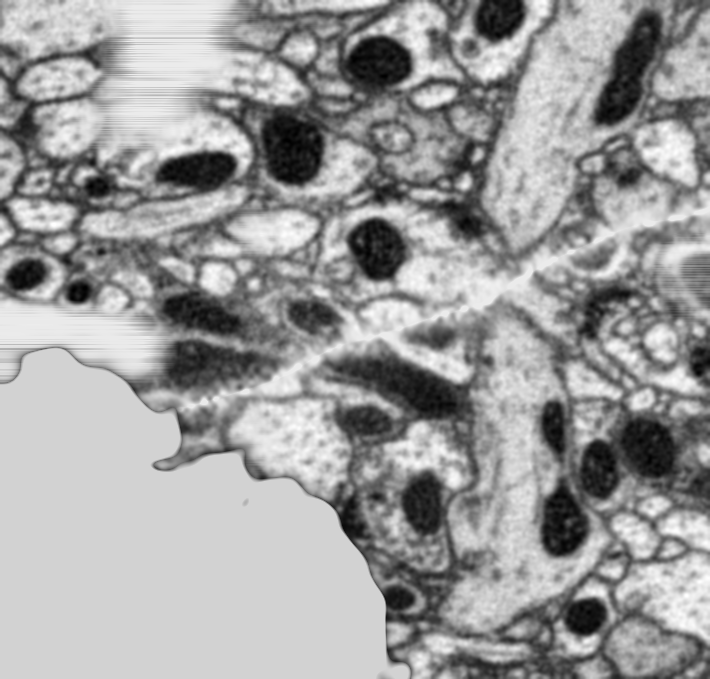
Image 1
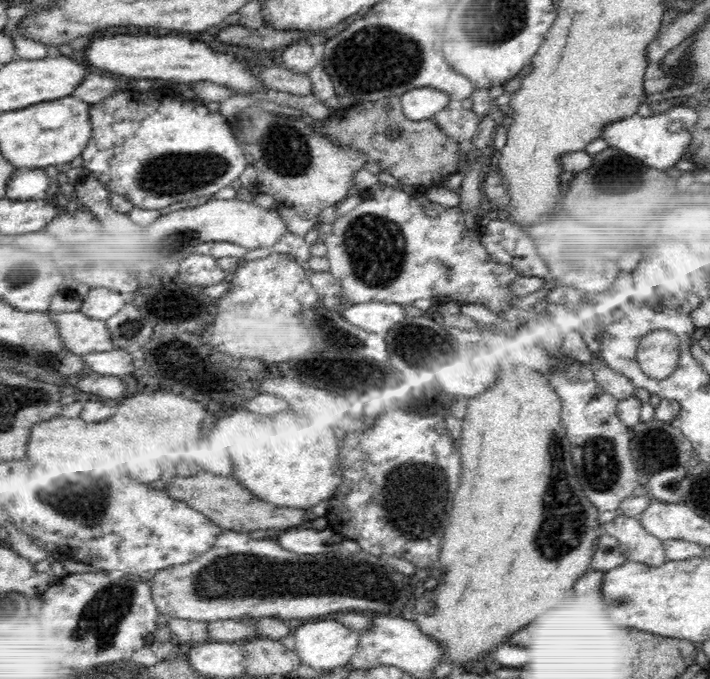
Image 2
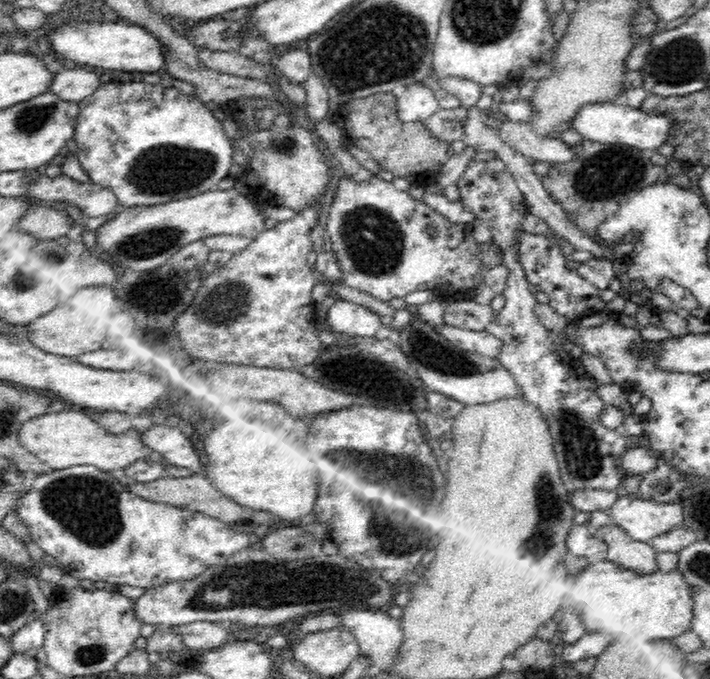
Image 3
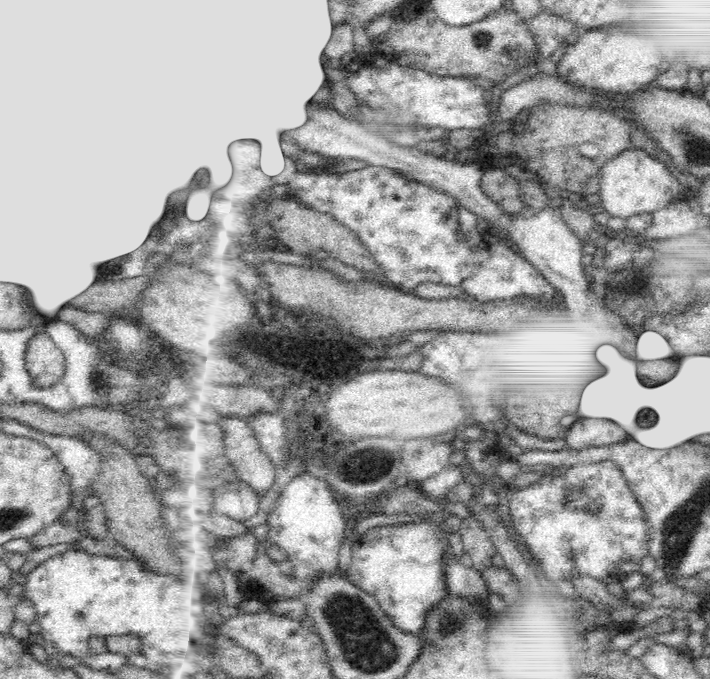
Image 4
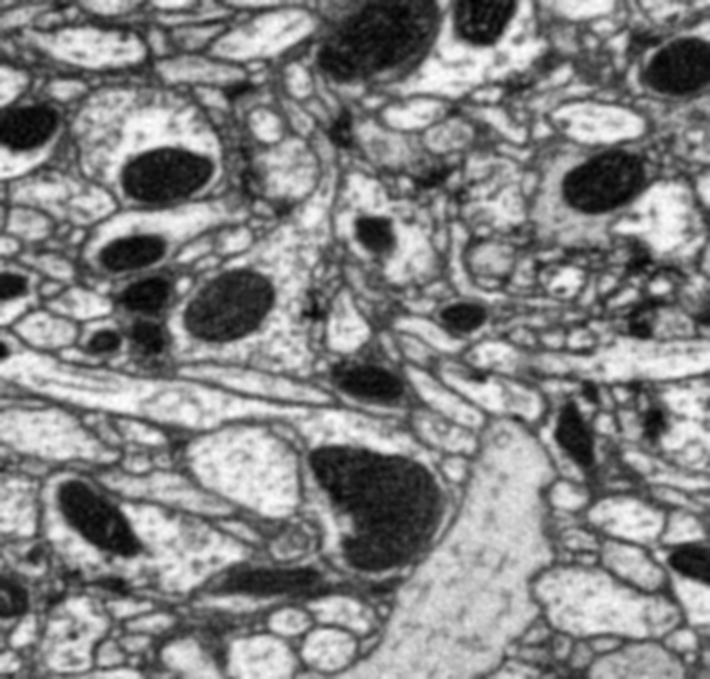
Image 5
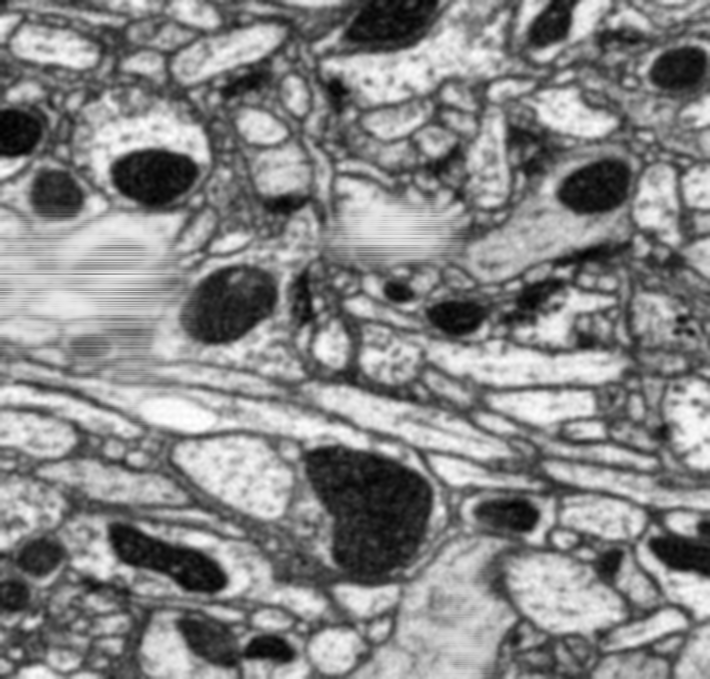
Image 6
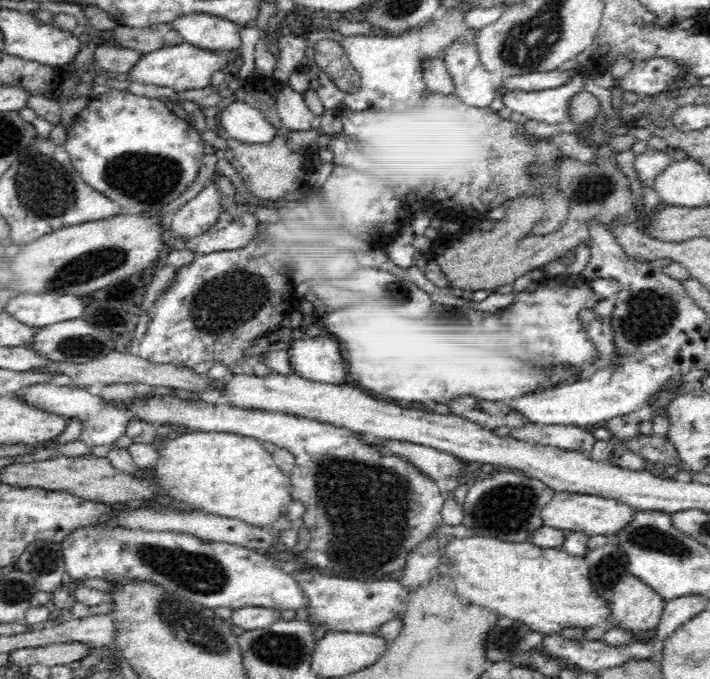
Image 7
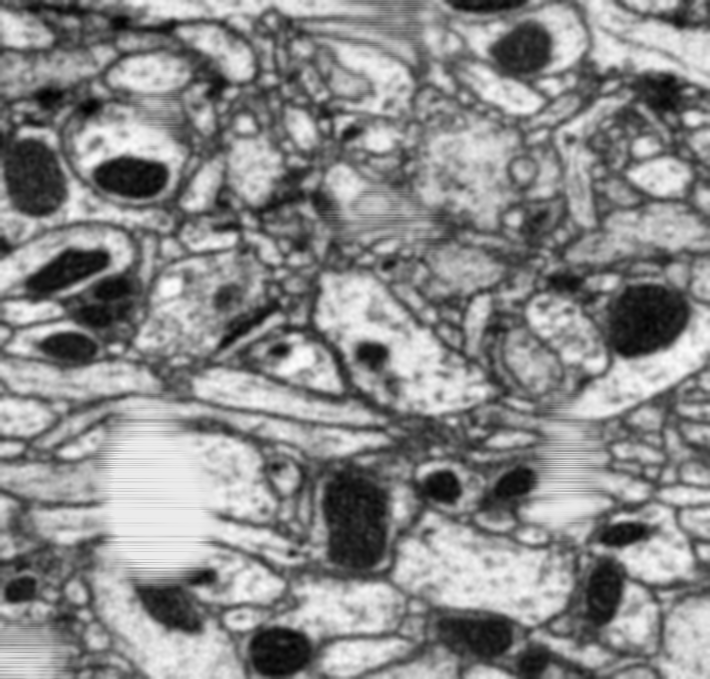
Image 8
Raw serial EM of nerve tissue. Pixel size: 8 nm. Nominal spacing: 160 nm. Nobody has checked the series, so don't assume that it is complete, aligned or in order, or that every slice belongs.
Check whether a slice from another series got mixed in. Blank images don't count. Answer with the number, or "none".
4

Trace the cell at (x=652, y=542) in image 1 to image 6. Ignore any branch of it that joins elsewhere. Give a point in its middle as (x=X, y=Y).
(x=616, y=562)

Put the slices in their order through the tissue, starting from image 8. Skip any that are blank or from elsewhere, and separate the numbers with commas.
8, 7, 6, 5, 3, 2, 1

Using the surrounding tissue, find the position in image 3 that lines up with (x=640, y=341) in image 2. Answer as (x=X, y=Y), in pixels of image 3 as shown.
(x=628, y=339)

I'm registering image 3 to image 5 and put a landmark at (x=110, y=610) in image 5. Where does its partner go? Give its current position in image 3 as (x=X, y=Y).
(x=116, y=614)

